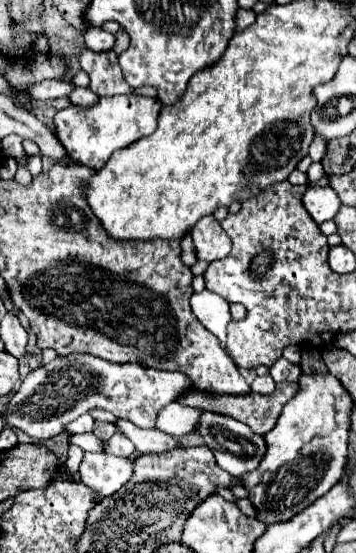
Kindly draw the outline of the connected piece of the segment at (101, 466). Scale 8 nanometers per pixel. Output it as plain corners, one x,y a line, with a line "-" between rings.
85,453
79,473
81,481
93,489
97,497
107,497
129,481
133,463
109,453

